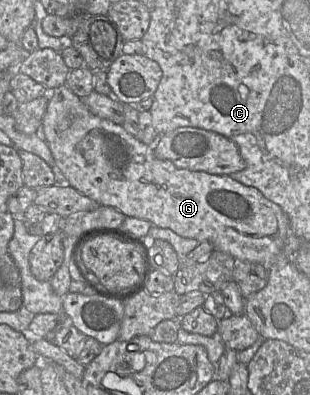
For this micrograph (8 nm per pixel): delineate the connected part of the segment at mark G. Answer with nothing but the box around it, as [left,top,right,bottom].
[41,85,294,268]

